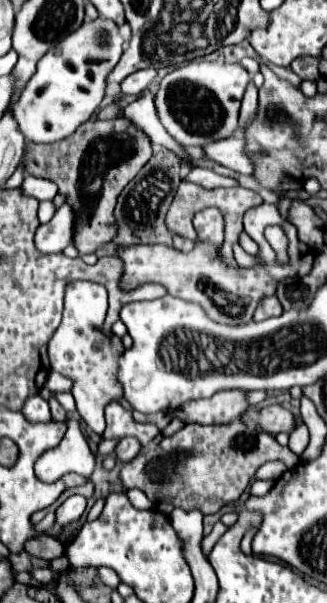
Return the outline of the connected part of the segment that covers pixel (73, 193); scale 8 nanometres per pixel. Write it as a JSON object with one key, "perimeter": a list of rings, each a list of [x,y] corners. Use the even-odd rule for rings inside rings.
{"perimeter":[[[119,115],[109,121],[87,121],[59,143],[27,145],[23,165],[29,175],[53,181],[59,193],[65,195],[65,203],[69,203],[75,213],[73,245],[79,255],[87,255],[115,239],[117,225],[113,209],[117,197],[151,155],[151,139],[133,121]]]}

